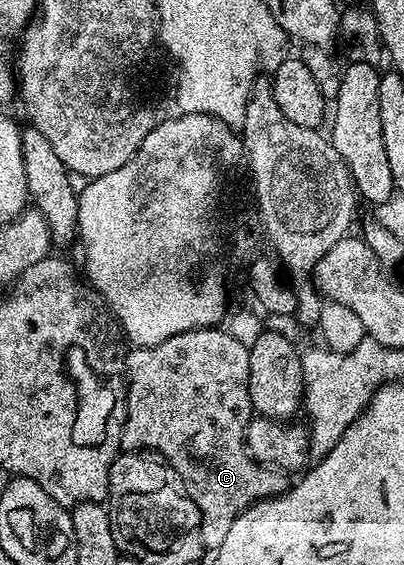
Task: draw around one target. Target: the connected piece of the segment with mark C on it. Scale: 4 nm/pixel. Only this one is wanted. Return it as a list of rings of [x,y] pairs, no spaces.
[[[199,327],[196,331],[186,331],[177,337],[169,337],[169,341],[161,341],[161,345],[152,347],[131,347],[126,352],[127,360],[127,416],[123,426],[122,450],[127,453],[147,452],[154,453],[158,458],[164,459],[179,475],[179,480],[187,490],[188,497],[197,505],[199,510],[199,539],[204,548],[218,549],[221,541],[225,541],[233,521],[237,521],[239,514],[252,503],[260,503],[263,499],[271,499],[274,495],[283,495],[291,486],[293,479],[288,472],[279,471],[275,467],[261,465],[247,452],[243,438],[247,423],[253,418],[251,402],[249,401],[249,353],[251,348],[241,345],[226,329],[214,327]]]

